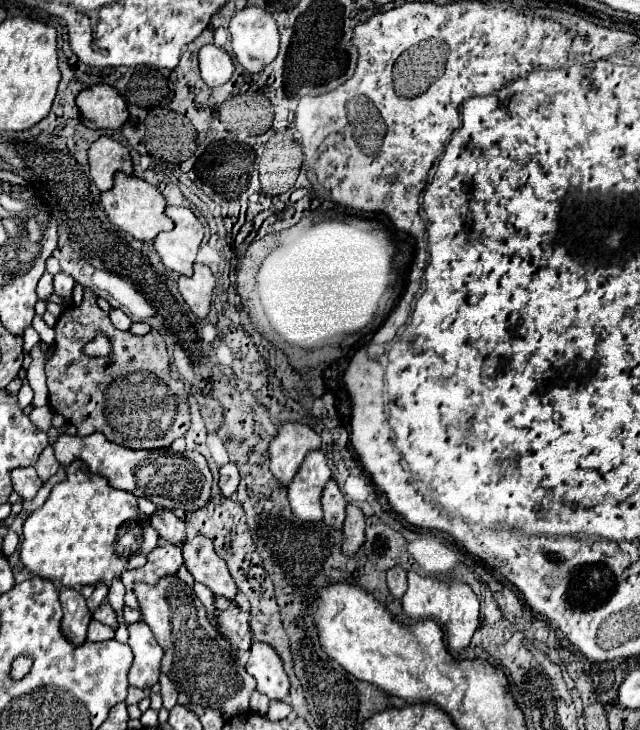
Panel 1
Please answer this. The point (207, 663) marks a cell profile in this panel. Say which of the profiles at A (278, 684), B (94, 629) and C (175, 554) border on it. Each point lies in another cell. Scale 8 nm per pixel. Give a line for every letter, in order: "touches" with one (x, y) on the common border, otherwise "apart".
A: touches (252, 676)
B: apart
C: touches (150, 583)

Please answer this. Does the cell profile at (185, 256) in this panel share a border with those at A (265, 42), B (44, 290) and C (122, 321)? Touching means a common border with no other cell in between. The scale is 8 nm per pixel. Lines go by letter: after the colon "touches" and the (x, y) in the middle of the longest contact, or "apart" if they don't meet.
A: apart
B: apart
C: apart

